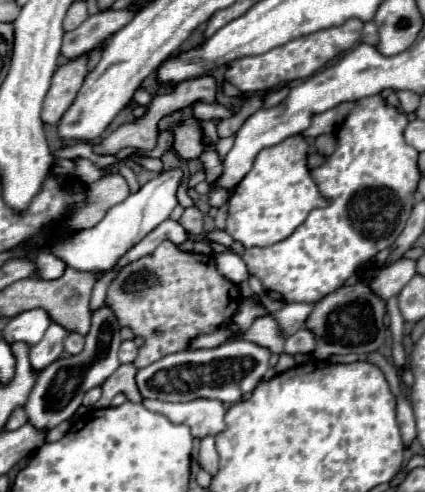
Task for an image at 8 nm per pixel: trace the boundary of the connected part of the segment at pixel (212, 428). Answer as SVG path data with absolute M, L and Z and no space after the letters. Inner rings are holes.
M198 398L182 404L144 404L148 410L164 414L170 422L174 424L188 424L192 430L192 436L204 438L204 436L214 436L222 430L226 430L224 424L224 412L226 408L222 406L220 400L208 400L208 398ZM180 406L192 406L192 408L180 408Z

